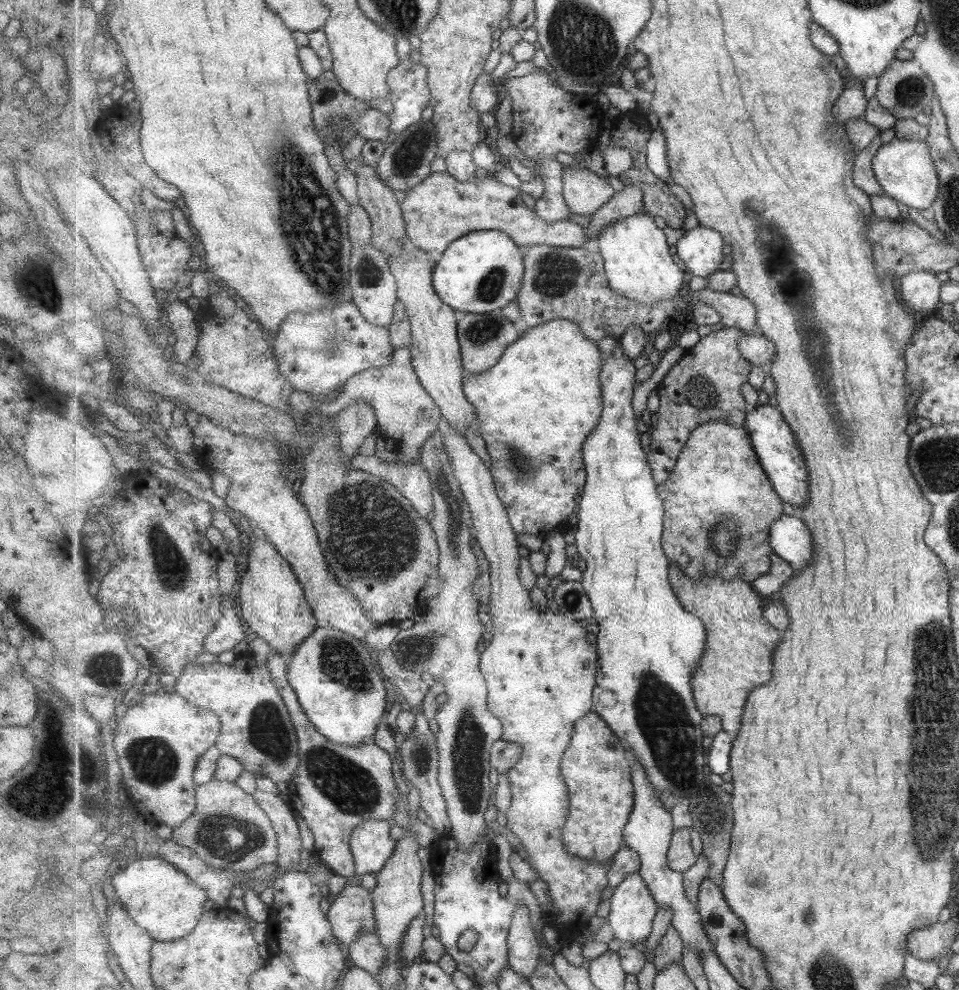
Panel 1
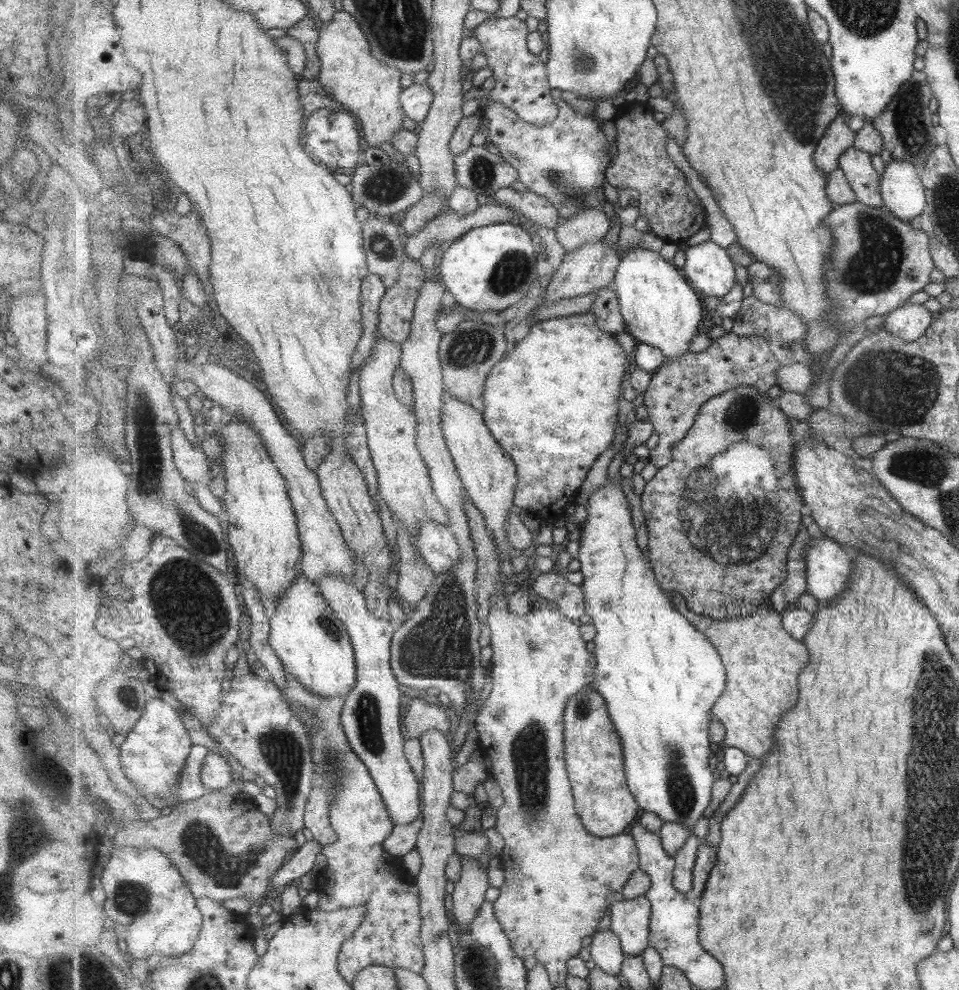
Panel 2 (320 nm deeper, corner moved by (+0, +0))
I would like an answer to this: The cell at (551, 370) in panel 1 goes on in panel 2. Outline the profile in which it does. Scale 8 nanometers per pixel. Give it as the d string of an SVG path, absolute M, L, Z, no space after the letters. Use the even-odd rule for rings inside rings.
M583 313L578 315L567 315L561 318L553 318L533 325L525 337L515 343L506 358L504 358L488 376L486 391L484 392L484 402L486 408L483 410L486 425L490 427L494 437L499 444L510 454L518 467L518 485L516 486L516 497L514 503L518 511L523 508L530 510L531 514L539 516L545 523L553 524L556 519L565 515L565 508L570 504L575 504L575 498L579 496L579 488L583 480L587 478L589 470L593 468L595 460L609 450L618 432L617 422L619 422L619 400L623 396L623 378L627 370L633 368L632 359L629 359L623 346L617 342L614 333L601 330L598 326L597 315L595 313Z

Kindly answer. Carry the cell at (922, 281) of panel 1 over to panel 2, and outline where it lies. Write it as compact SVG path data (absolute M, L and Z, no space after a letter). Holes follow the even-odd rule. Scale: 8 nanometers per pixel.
M904 303L897 310L892 310L885 315L882 328L905 342L915 342L924 335L931 322L933 322L933 316L931 312L927 312L925 306Z

